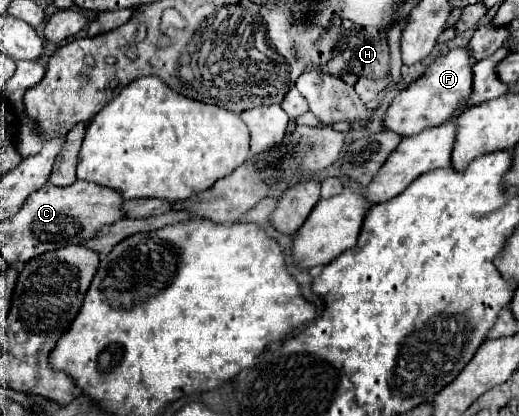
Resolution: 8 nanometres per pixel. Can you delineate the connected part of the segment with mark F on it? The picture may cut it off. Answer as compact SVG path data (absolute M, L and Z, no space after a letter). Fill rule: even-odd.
M457 47L441 55L431 63L427 73L413 85L403 89L387 109L383 117L385 129L391 129L403 137L417 135L427 127L435 127L447 121L455 121L457 113L465 109L467 99L473 93L473 55L469 47Z

